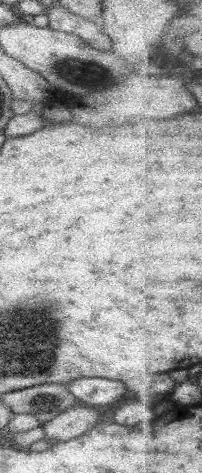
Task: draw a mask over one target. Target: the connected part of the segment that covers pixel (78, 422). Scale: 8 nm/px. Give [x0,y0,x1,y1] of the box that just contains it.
[41,404,97,443]

